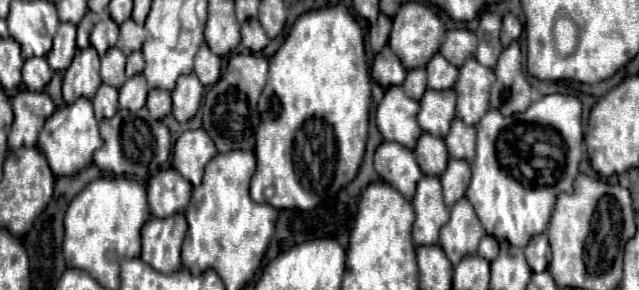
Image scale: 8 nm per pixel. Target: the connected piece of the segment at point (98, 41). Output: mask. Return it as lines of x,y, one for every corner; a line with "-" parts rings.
110,16
102,18
102,20
94,26
94,30
92,30
92,34
90,34
90,42
92,42
92,46
98,50
100,56
106,54
106,50
112,48
112,46
116,44
116,40
118,40
118,26
112,22

